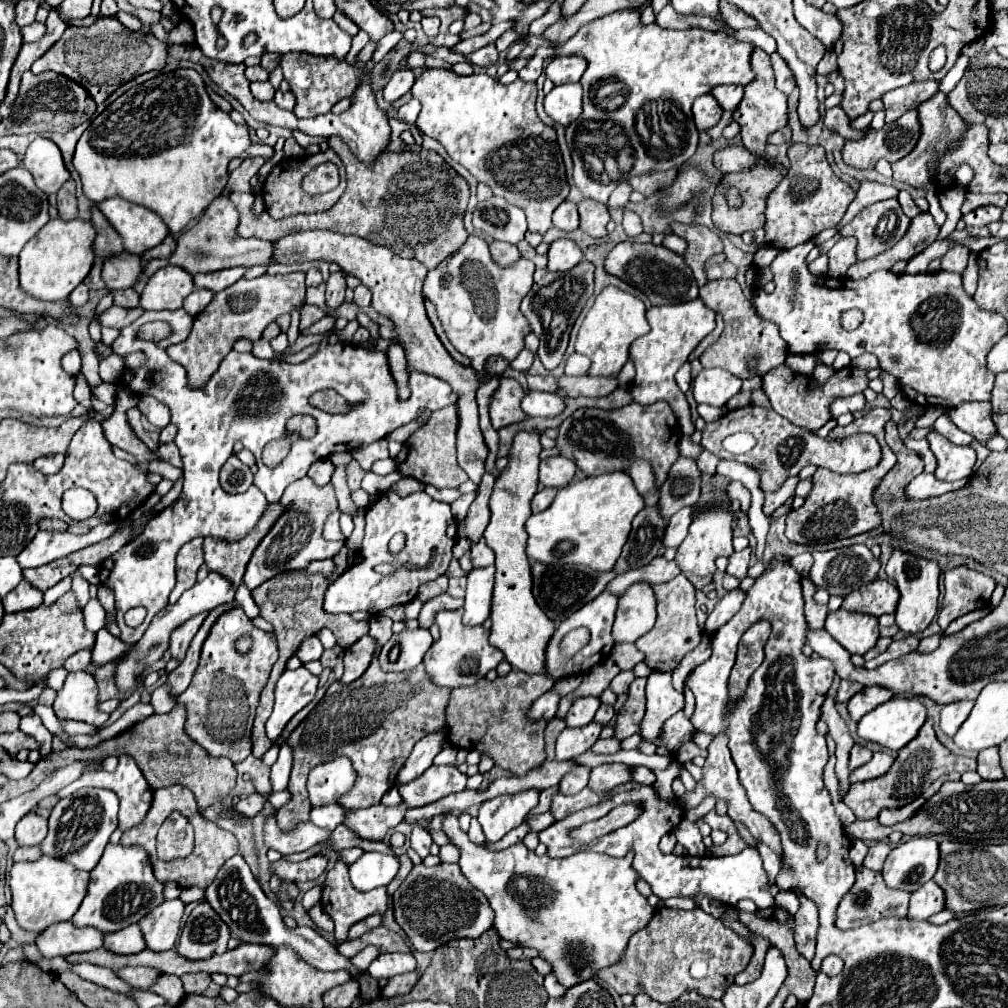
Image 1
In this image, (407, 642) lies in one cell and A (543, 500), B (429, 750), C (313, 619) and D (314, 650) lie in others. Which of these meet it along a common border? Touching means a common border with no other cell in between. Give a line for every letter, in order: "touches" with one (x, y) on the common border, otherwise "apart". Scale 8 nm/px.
A: apart
B: apart
C: apart
D: apart

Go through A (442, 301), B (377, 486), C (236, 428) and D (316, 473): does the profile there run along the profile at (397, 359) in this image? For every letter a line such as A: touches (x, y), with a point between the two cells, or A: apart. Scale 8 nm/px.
A: apart
B: apart
C: touches (395, 380)
D: apart

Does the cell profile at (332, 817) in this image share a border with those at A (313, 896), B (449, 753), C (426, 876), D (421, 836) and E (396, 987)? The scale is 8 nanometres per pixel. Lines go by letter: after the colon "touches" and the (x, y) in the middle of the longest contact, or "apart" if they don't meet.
A: apart
B: apart
C: apart
D: apart
E: apart

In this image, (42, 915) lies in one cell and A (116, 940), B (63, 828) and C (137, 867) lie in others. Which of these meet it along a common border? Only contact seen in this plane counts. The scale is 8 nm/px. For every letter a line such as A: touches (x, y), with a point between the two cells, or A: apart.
A: apart
B: touches (66, 861)
C: touches (83, 897)

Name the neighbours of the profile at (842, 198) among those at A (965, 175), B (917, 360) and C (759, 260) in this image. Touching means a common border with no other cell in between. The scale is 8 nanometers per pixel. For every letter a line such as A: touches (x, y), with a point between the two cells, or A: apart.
A: apart
B: touches (796, 246)
C: touches (771, 246)

